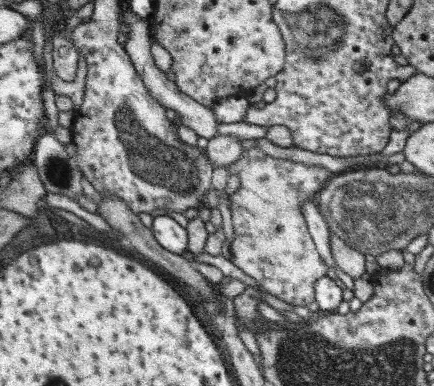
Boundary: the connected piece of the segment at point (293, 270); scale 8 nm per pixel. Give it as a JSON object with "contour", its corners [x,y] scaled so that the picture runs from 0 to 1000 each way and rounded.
{"contour":[[[592,381],[562,389],[551,415],[525,427],[528,453],[551,461],[551,487],[528,505],[535,580],[541,611],[530,640],[530,674],[565,710],[585,720],[601,746],[638,767],[643,777],[684,793],[707,793],[726,780],[726,728],[753,715],[756,689],[744,679],[728,632],[707,591],[698,560],[698,531],[710,518],[728,518],[730,503],[763,461],[765,448],[740,430],[703,430],[671,415],[620,404]]]}

